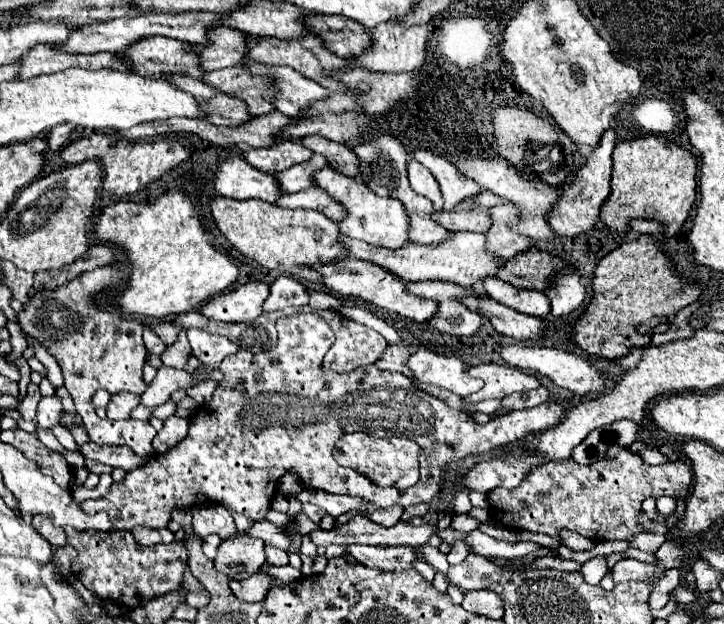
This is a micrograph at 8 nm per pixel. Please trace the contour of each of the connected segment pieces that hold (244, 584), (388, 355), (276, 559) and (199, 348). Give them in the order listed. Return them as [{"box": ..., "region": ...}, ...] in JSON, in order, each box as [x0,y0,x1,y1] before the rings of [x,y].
[{"box":[230,569,276,603],"region":[[[262,569],[256,571],[256,575],[250,575],[248,579],[240,579],[240,581],[230,581],[230,589],[234,591],[236,597],[250,601],[250,603],[260,603],[264,601],[268,589],[274,585],[276,577],[264,573]]]},{"box":[376,343,413,378],"region":[[[402,343],[388,345],[386,351],[382,353],[382,357],[376,361],[376,367],[388,369],[388,371],[398,371],[406,377],[413,378],[412,371],[408,371],[408,365],[406,365],[408,357],[410,357],[410,349],[406,345],[402,345]]]},{"box":[264,543,288,565],"region":[[[270,543],[264,545],[264,551],[266,551],[266,561],[268,561],[270,565],[286,565],[286,563],[288,563],[288,555],[286,555],[286,551],[276,549],[276,547],[270,545]]]},{"box":[188,329,238,367],"region":[[[188,329],[188,341],[192,355],[196,355],[206,367],[218,367],[226,355],[238,351],[238,345],[224,335],[212,335],[200,329]]]}]

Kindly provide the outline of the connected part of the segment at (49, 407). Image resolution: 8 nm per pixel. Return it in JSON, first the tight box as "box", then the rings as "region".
{"box":[36,395,62,429],"region":[[[50,395],[50,397],[40,399],[36,421],[42,429],[50,429],[54,425],[60,425],[60,415],[62,415],[62,403],[60,403],[58,395]]]}

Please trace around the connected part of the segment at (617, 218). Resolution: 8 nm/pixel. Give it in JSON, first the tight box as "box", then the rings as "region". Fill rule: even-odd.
{"box":[602,135,696,237],"region":[[[646,135],[630,141],[622,141],[612,153],[612,195],[602,207],[602,221],[614,233],[624,233],[632,219],[664,219],[666,237],[680,231],[688,219],[690,207],[696,199],[696,157],[680,145],[666,141],[660,135]]]}

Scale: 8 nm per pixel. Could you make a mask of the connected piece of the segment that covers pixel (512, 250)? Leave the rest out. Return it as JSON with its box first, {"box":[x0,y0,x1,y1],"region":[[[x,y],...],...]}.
{"box":[486,203,534,259],"region":[[[512,203],[492,207],[490,215],[492,215],[492,227],[486,233],[486,239],[488,239],[486,247],[490,253],[494,253],[496,257],[512,259],[512,255],[524,253],[534,245],[530,237],[520,235],[518,231],[508,227],[508,223],[520,221],[520,211],[516,211],[516,207],[512,207]]]}

